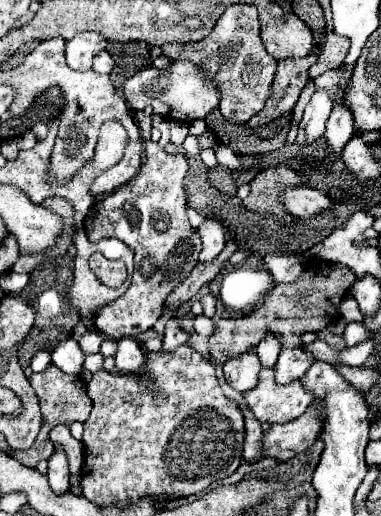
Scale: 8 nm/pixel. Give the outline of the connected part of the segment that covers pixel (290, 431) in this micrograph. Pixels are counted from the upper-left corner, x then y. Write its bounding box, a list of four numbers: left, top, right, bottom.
[264,406,324,462]

